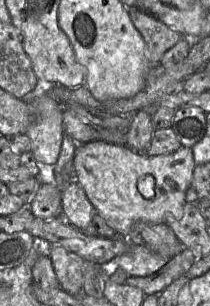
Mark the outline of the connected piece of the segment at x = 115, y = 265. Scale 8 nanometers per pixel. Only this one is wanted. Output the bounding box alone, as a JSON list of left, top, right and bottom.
[102,235,168,277]

